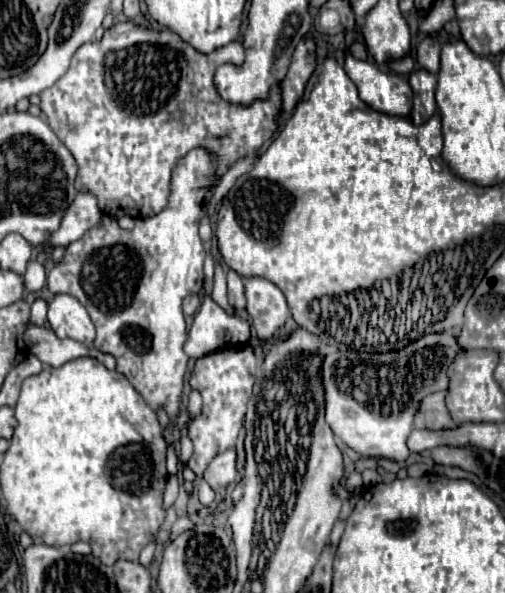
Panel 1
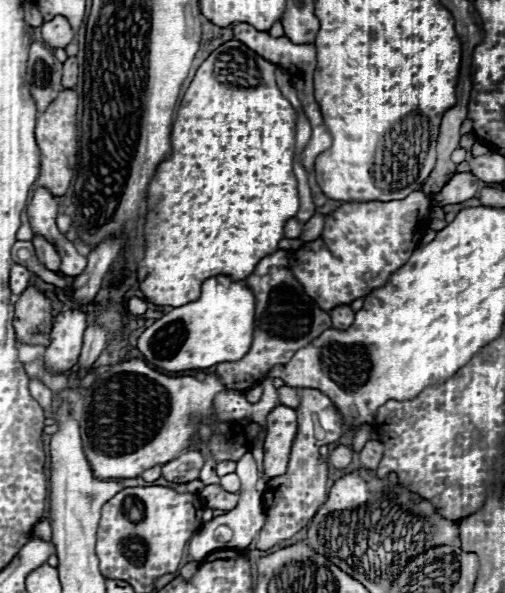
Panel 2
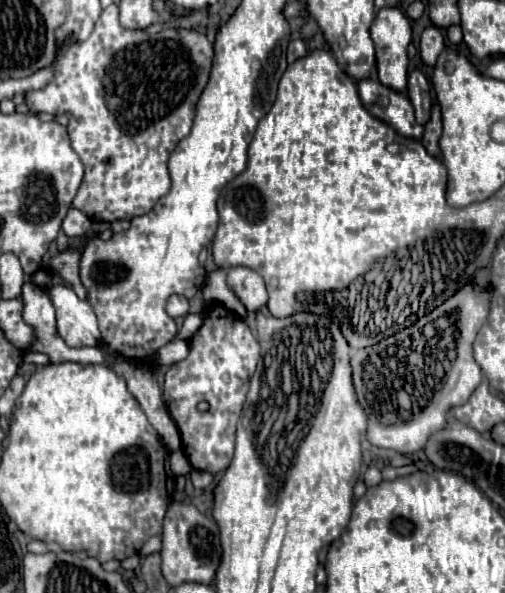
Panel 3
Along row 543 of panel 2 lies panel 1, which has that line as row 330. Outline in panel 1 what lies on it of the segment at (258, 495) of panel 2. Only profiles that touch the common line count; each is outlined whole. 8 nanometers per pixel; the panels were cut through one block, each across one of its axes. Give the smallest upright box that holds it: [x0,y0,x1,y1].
[184,294,250,360]

